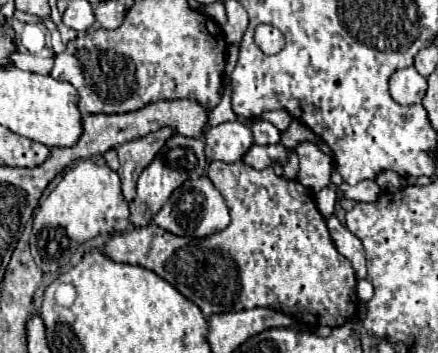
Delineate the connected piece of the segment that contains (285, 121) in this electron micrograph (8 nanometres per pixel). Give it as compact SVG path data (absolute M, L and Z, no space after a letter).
M275 110L275 112L265 112L261 118L269 120L271 124L275 124L275 128L279 128L279 132L285 132L291 124L291 116L285 110Z

